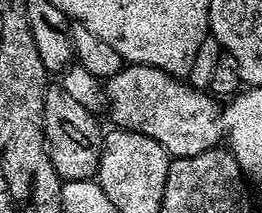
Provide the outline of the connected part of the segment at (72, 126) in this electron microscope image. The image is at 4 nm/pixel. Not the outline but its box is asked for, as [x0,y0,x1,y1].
[44,84,105,182]

